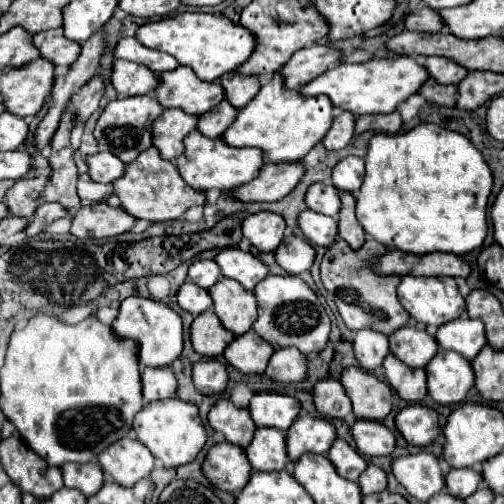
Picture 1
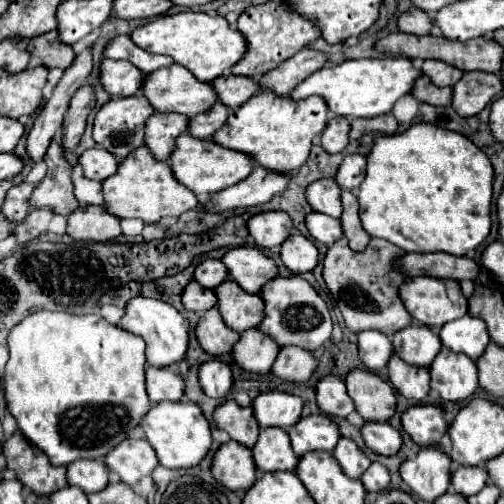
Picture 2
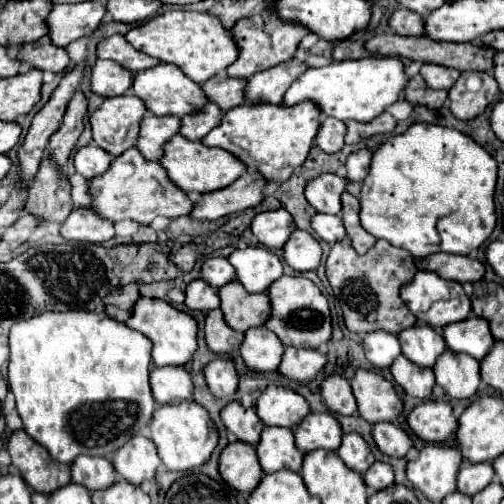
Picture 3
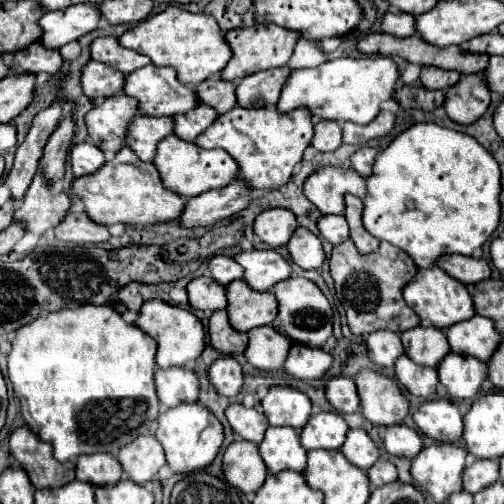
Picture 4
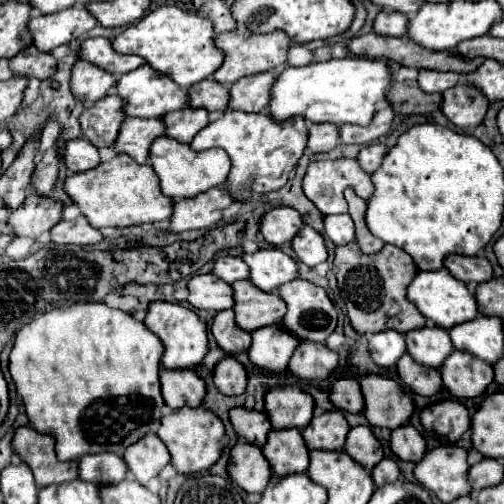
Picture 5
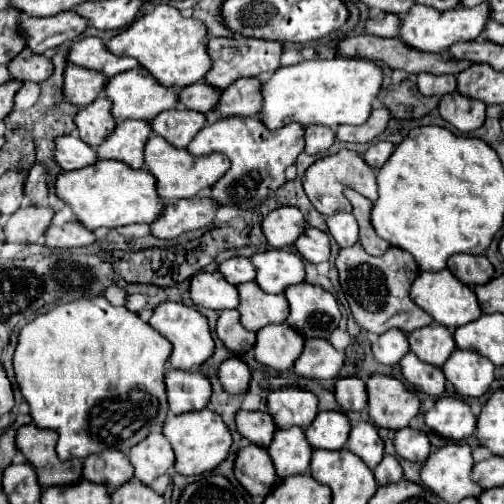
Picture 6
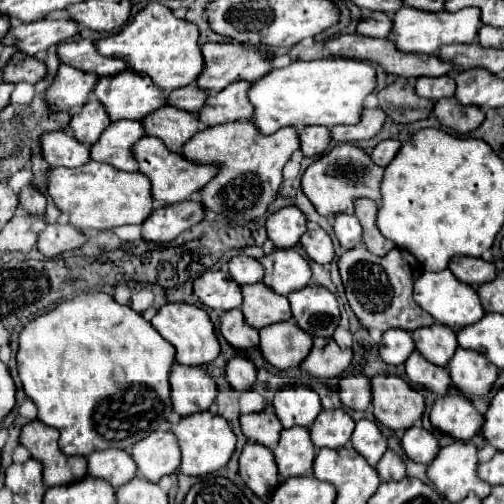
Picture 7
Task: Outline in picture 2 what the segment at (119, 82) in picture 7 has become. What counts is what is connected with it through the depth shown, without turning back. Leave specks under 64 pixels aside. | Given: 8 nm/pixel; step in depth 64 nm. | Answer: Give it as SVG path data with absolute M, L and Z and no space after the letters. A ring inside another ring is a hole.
M170 64L146 74L140 90L156 112L176 112L184 116L194 116L206 112L216 102L216 92L212 92L212 86L196 80L186 68L180 68L180 64Z

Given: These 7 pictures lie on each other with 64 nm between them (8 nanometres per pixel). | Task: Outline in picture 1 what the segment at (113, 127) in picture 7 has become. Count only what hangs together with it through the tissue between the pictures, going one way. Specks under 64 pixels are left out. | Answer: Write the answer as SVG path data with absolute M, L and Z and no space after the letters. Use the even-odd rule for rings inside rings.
M178 108L164 110L152 124L152 144L164 160L174 160L184 150L184 136L196 130L196 116L188 116Z

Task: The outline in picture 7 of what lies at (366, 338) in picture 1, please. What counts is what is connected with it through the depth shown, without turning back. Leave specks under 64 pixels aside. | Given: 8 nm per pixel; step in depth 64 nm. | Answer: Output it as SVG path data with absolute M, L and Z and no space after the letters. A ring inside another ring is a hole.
M388 330L382 336L380 342L380 356L388 362L388 364L404 364L408 360L408 356L416 350L412 334L408 330Z

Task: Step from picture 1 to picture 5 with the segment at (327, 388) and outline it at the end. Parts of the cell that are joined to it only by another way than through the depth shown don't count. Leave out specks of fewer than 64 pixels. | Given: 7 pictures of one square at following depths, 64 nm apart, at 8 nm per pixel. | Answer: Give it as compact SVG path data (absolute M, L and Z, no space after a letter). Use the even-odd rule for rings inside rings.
M336 378L330 388L332 404L342 412L362 412L364 396L356 378Z

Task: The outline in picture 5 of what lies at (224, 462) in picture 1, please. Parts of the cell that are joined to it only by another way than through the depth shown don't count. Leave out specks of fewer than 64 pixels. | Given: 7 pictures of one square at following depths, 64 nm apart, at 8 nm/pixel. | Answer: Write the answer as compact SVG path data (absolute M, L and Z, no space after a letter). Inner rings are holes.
M238 442L230 450L230 464L228 464L230 478L244 488L246 492L262 494L272 478L272 470L268 460L264 458L258 446L248 442Z

